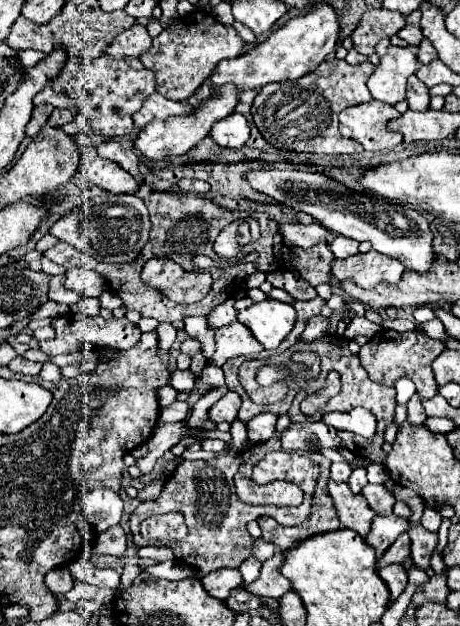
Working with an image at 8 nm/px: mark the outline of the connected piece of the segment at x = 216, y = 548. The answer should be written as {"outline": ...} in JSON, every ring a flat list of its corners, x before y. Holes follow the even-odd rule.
{"outline":[[229,454,229,456,219,456,209,462,205,460,193,460,193,462,183,462,179,466,181,470,181,482,177,478,169,478,167,484,163,486,159,498,141,502,134,513,141,508,145,508,145,514,149,517,167,512,179,512,185,516,185,524,189,526,189,532,183,540,176,544,171,544,177,556,187,566,193,566,199,570,199,576,209,574,211,570,223,568,223,566,239,566,247,556,253,554,255,538,249,536,245,530,247,522,259,518,261,514,267,514,271,510,277,510,273,506,251,506,243,504,237,494,235,494,235,484,233,476,237,474,241,466,241,456,239,454],[199,534,207,534,205,542,199,538]]}

